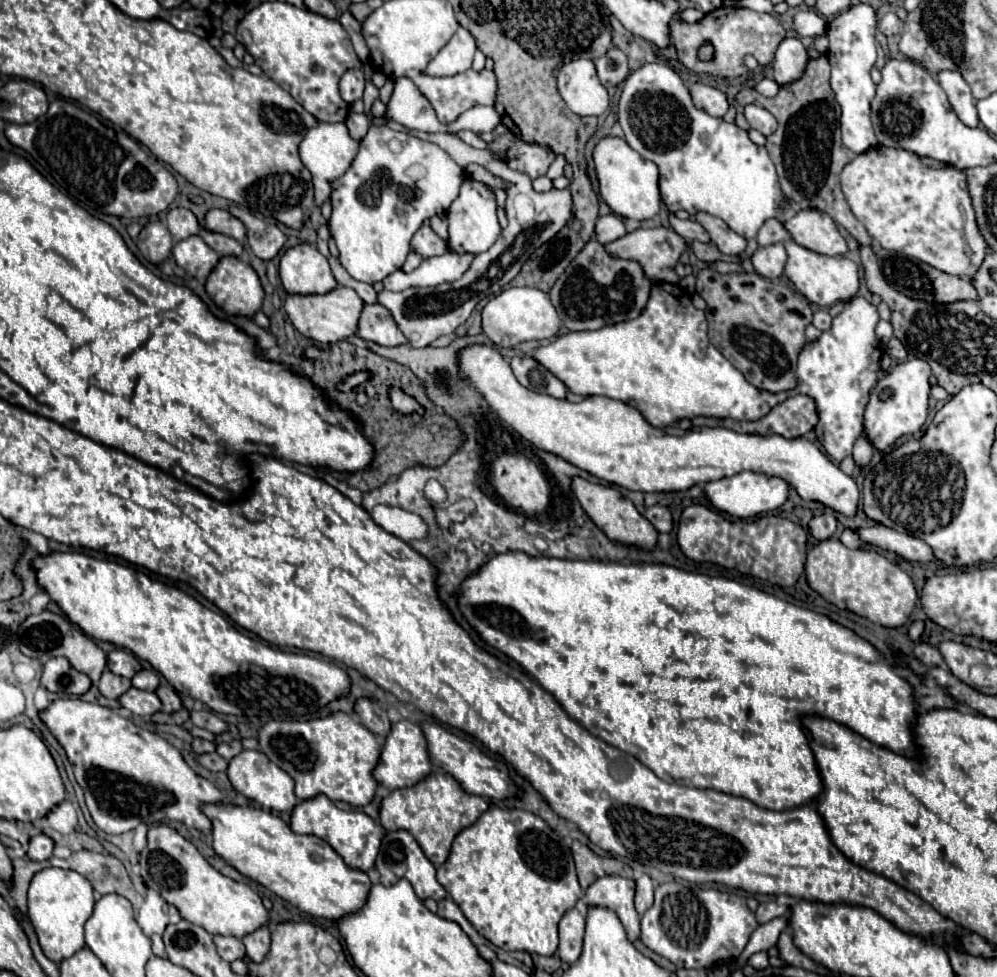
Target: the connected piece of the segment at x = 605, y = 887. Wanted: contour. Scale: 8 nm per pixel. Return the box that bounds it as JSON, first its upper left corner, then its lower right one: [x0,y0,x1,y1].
[585,876,641,942]

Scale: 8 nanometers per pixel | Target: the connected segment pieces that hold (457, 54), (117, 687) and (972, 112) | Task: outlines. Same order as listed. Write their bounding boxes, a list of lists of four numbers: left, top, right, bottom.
[[424,28,477,77],[99,670,131,698],[939,72,979,128]]

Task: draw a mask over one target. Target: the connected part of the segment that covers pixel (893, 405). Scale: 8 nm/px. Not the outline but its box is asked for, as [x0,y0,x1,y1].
[865,358,931,450]

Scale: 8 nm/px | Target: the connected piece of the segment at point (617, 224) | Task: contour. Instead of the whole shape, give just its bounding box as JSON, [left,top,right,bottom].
[595,214,627,244]

